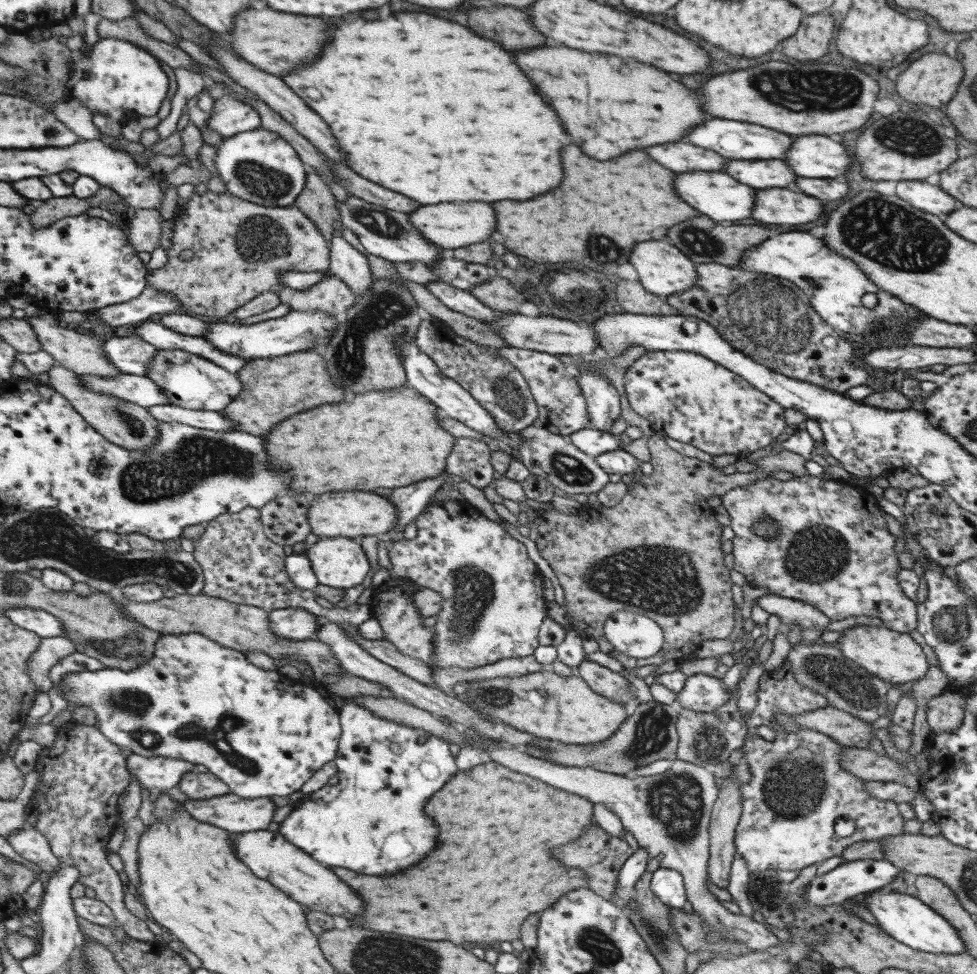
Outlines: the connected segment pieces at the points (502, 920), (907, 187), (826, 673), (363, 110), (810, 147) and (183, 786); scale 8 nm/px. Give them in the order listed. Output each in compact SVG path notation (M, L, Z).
M492 760L475 766L470 772L458 771L450 777L450 780L443 785L442 790L438 790L438 794L434 794L430 798L430 802L426 804L426 814L430 814L430 818L436 820L438 824L438 844L436 848L430 852L430 856L426 856L422 862L410 866L410 870L398 872L394 876L364 876L364 874L354 874L352 870L334 870L334 874L338 874L338 878L342 878L352 890L356 890L364 902L364 914L360 918L356 918L352 922L352 926L364 926L364 928L372 928L378 932L392 932L392 934L402 934L402 936L412 936L412 938L422 938L422 940L450 940L454 944L466 944L466 942L476 942L476 944L494 944L494 942L506 942L506 940L514 940L520 936L520 928L522 922L526 920L528 914L532 912L540 912L548 906L552 906L562 894L576 890L580 886L586 888L586 876L582 874L582 870L566 870L560 862L556 862L552 858L552 854L548 854L554 846L562 846L570 840L576 840L582 832L584 826L592 826L596 823L592 816L592 808L594 803L582 796L574 796L562 790L556 790L552 786L546 786L540 780L534 780L530 776L526 776L520 772L512 772L509 768L502 766Z
M914 180L898 182L896 194L908 204L912 204L914 208L930 212L930 214L948 214L954 208L958 208L956 200L950 194L926 182L914 182Z
M796 645L788 653L791 674L810 690L817 691L827 700L827 704L850 713L852 716L873 723L886 712L886 696L890 685L887 681L874 676L856 662L850 661L837 646Z
M400 12L396 16L388 16L386 20L342 20L334 24L332 40L324 46L322 54L306 68L292 70L281 78L293 92L296 92L314 112L318 112L332 128L340 150L346 154L348 167L358 172L362 178L376 182L384 188L396 190L420 204L440 204L440 202L498 202L498 200L528 200L540 196L544 192L558 186L562 180L562 164L560 164L560 148L572 144L572 140L564 134L556 112L544 104L544 100L536 94L536 88L528 82L528 78L518 70L512 62L510 52L500 48L500 44L492 40L484 40L476 36L472 30L440 20L430 14L418 12Z
M818 134L794 138L784 160L794 174L804 178L836 178L850 166L844 146Z
M192 771L182 775L178 788L192 799L209 799L229 794L228 786L210 771L195 774Z

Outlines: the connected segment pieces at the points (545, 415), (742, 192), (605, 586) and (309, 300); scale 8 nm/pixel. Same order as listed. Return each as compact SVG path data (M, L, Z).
M503 347L497 350L492 349L492 351L494 353L497 351L501 358L505 358L523 374L538 405L539 416L534 425L546 427L550 432L565 437L584 428L584 425L589 421L586 399L575 378L566 371L564 363L556 355L514 347Z
M702 170L682 172L678 174L678 182L674 182L674 188L678 190L678 196L686 200L692 208L718 222L744 220L752 214L754 208L754 190L722 172L702 172Z
M656 433L649 438L643 439L643 444L646 444L647 449L651 454L651 463L653 466L653 471L649 475L643 475L636 480L636 482L627 489L627 493L622 497L622 500L616 504L616 506L606 507L601 506L600 510L586 510L586 518L584 514L563 514L554 510L554 507L543 507L536 511L537 515L537 524L540 524L541 536L536 540L536 546L538 547L538 552L541 556L544 556L544 559L548 561L548 564L551 566L562 590L564 591L564 604L567 610L567 614L572 616L574 620L573 628L576 629L578 634L582 637L589 637L596 640L599 645L599 650L606 655L614 654L615 650L613 649L612 644L605 639L605 634L603 633L604 623L607 621L607 618L616 611L628 611L633 612L639 615L647 616L651 618L654 622L658 623L663 630L663 635L665 638L664 645L660 652L655 656L652 656L652 664L664 664L667 660L670 659L686 659L689 660L692 657L695 657L695 650L698 649L703 640L710 640L714 638L729 638L732 634L734 628L739 626L739 613L736 611L735 602L732 600L732 585L729 569L726 567L724 561L724 554L722 554L722 533L723 526L720 525L715 519L714 508L710 507L706 500L710 497L722 497L729 490L732 490L736 487L746 486L747 484L753 483L756 480L760 480L769 476L769 473L772 471L786 470L795 474L796 477L801 477L808 472L806 471L807 458L800 456L792 451L778 449L773 454L758 459L755 464L758 468L755 471L751 472L738 472L732 474L726 474L722 471L721 468L713 467L710 463L706 461L699 460L697 458L686 457L668 446L665 441L666 436L660 433Z
M328 275L306 290L293 290L283 285L279 298L294 311L322 311L332 317L343 317L357 297L337 276Z

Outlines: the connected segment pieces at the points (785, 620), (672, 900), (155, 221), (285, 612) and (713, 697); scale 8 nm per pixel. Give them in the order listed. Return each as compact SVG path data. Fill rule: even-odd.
M765 595L758 599L757 605L766 612L779 616L781 622L788 628L791 624L797 624L799 628L806 630L817 626L821 633L824 633L830 622L830 619L815 606L782 596Z
M658 867L653 872L650 889L668 907L681 909L686 904L684 877L677 870Z
M136 209L128 228L128 242L138 253L151 253L160 245L164 222L158 209Z
M285 608L269 613L270 628L280 638L301 641L310 639L319 629L319 616L303 608Z
M695 673L686 679L685 685L677 692L676 702L681 708L696 712L712 712L722 708L734 694L725 691L722 679L708 674Z

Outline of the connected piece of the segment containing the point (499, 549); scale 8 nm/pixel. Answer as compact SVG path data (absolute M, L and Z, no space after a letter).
M448 500L448 502L442 502L441 506L437 505L437 502L434 502L434 507L427 508L426 506L425 510L417 516L416 526L418 532L414 540L404 542L401 548L390 549L391 554L388 558L390 558L392 568L389 569L389 574L391 577L397 577L398 579L409 579L420 587L434 590L442 595L442 610L436 614L436 625L434 625L432 629L432 632L434 632L434 647L432 647L434 655L432 655L432 659L435 660L435 666L441 669L466 669L470 672L472 669L483 667L487 664L494 664L502 659L525 658L534 655L534 652L539 646L539 628L541 627L542 621L547 617L547 600L542 595L544 577L540 574L534 562L528 558L529 554L524 544L512 538L503 526L489 520L486 516L482 516L478 509L469 502L462 504L458 501Z

